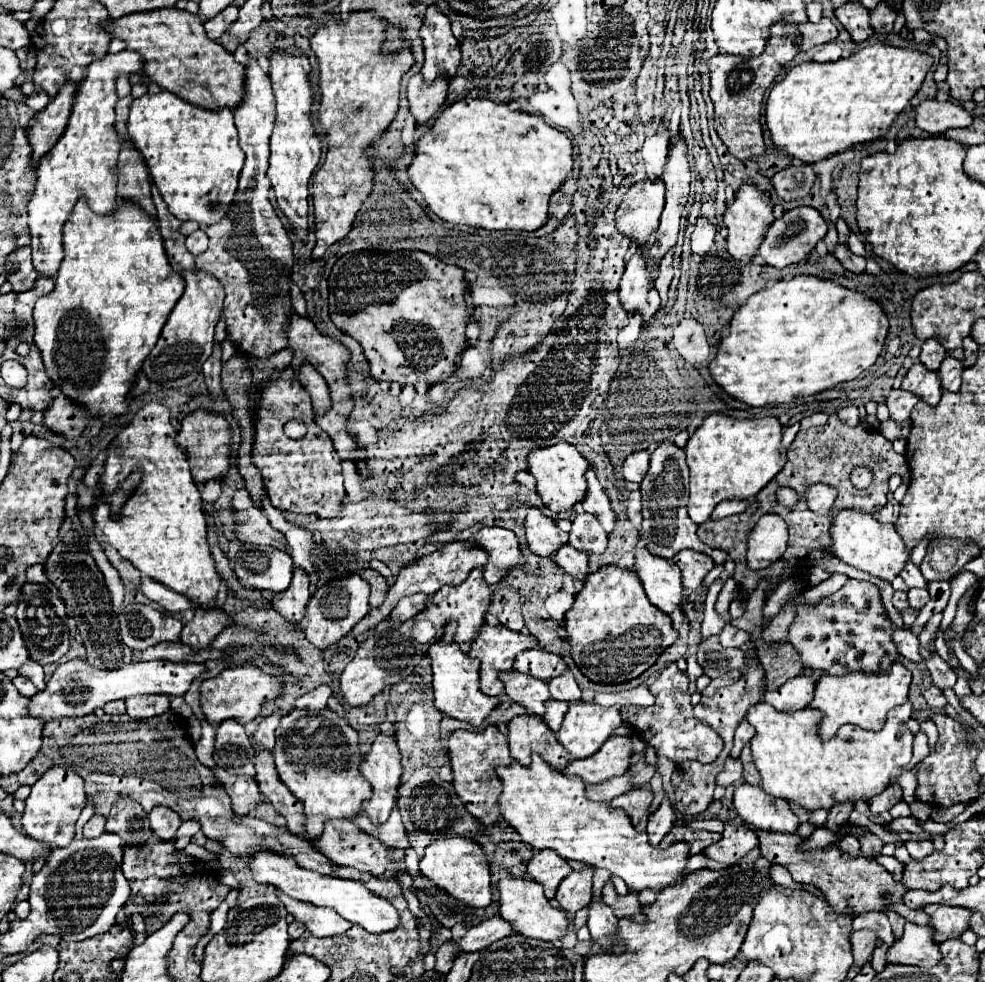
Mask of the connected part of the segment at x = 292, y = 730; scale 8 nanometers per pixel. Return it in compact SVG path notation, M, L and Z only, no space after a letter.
M294 709L292 713L284 715L280 721L280 727L276 729L276 747L274 747L274 759L276 769L282 779L282 783L292 791L292 795L302 801L304 815L306 815L306 837L310 841L316 841L320 833L324 831L324 823L330 819L352 819L362 813L362 803L372 797L372 785L360 775L358 767L350 761L340 761L344 753L360 753L358 747L358 733L348 725L344 717L338 717L330 709L322 711L306 711L306 709Z

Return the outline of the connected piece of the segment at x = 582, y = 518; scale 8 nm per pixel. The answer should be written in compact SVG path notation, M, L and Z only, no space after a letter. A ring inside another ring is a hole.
M578 513L572 521L570 531L570 545L578 551L602 555L608 545L608 535L604 533L602 525L590 513Z

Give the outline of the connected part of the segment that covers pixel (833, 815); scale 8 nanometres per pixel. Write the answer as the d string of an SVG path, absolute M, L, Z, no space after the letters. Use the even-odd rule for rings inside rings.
M846 803L846 805L832 805L830 815L828 815L828 821L826 821L828 829L830 829L830 831L838 831L840 825L850 817L852 809L854 809L852 803Z

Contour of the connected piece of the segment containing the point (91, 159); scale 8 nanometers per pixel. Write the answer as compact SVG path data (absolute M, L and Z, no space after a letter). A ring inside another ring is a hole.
M120 51L116 55L106 55L100 61L94 61L88 67L88 77L80 81L76 101L72 107L70 123L60 137L60 141L54 145L54 149L44 155L44 159L38 165L38 181L36 181L36 191L28 203L28 227L32 235L32 263L34 269L42 277L54 277L58 273L58 267L62 263L64 251L62 251L62 227L70 219L70 213L76 205L78 199L86 199L88 207L98 213L98 215L110 215L118 207L118 195L116 195L116 177L118 177L118 153L120 153L120 137L114 131L114 107L118 101L116 95L116 73L126 71L126 73L138 73L144 75L144 57L136 55L134 51Z

